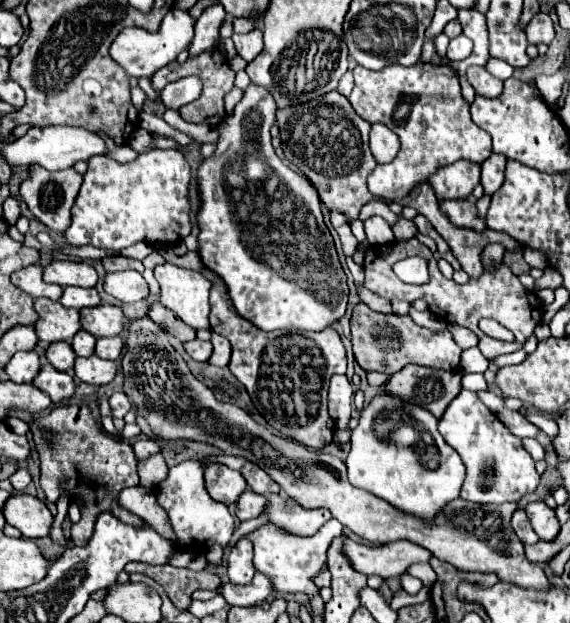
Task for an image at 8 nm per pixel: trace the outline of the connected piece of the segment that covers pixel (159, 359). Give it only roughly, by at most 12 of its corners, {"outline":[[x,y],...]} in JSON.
{"outline":[[148,316],[124,394],[162,440],[242,456],[364,540],[550,590],[516,504],[452,500],[436,526],[348,482],[344,462],[216,400]]}

